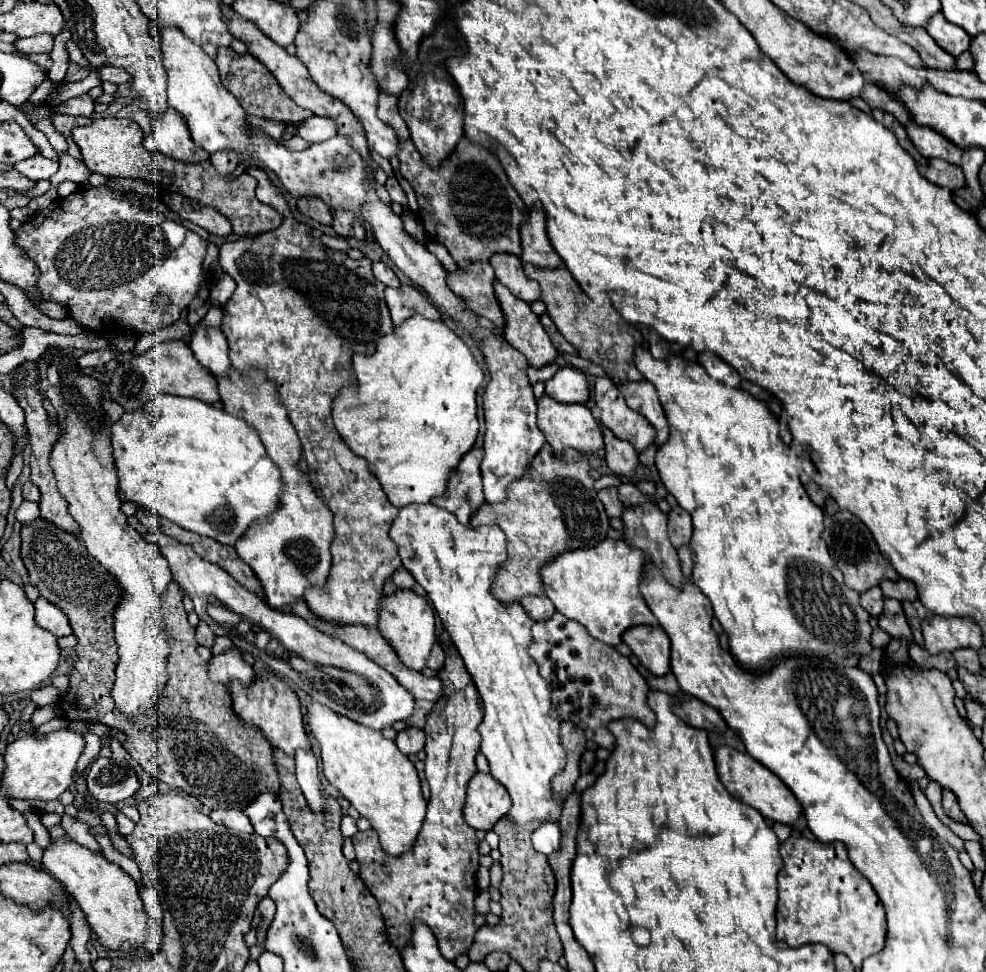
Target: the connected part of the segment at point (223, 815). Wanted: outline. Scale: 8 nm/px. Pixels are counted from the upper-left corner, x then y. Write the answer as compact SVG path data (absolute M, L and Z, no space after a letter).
M212 810L210 818L216 824L222 824L222 826L226 826L230 830L236 830L236 832L242 832L242 834L254 832L248 816L242 810Z

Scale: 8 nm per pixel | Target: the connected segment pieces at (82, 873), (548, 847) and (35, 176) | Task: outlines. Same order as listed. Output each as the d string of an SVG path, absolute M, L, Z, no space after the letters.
M68 838L50 840L48 848L44 848L42 864L78 902L78 906L86 914L86 922L96 932L104 948L128 952L144 946L148 936L148 916L140 900L136 882L120 866L108 862L100 852L92 852Z
M550 822L540 824L532 834L532 846L534 850L550 856L552 852L560 850L560 836L562 834L560 834L558 824L550 824Z
M36 154L34 158L28 158L28 160L22 160L22 162L14 164L14 168L16 168L22 176L38 182L38 180L50 178L50 176L58 170L58 162L48 160L48 158L44 158L42 154Z

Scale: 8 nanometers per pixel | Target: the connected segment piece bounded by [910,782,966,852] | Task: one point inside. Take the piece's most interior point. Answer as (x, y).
(944, 832)

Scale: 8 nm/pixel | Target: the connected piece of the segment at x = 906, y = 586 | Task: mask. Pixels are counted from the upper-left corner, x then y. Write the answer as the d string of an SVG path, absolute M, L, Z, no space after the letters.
M898 578L896 582L882 580L880 582L880 588L882 588L882 592L884 592L886 598L896 598L900 602L904 602L904 600L910 600L910 602L918 600L916 586L910 580L904 580L904 578Z

